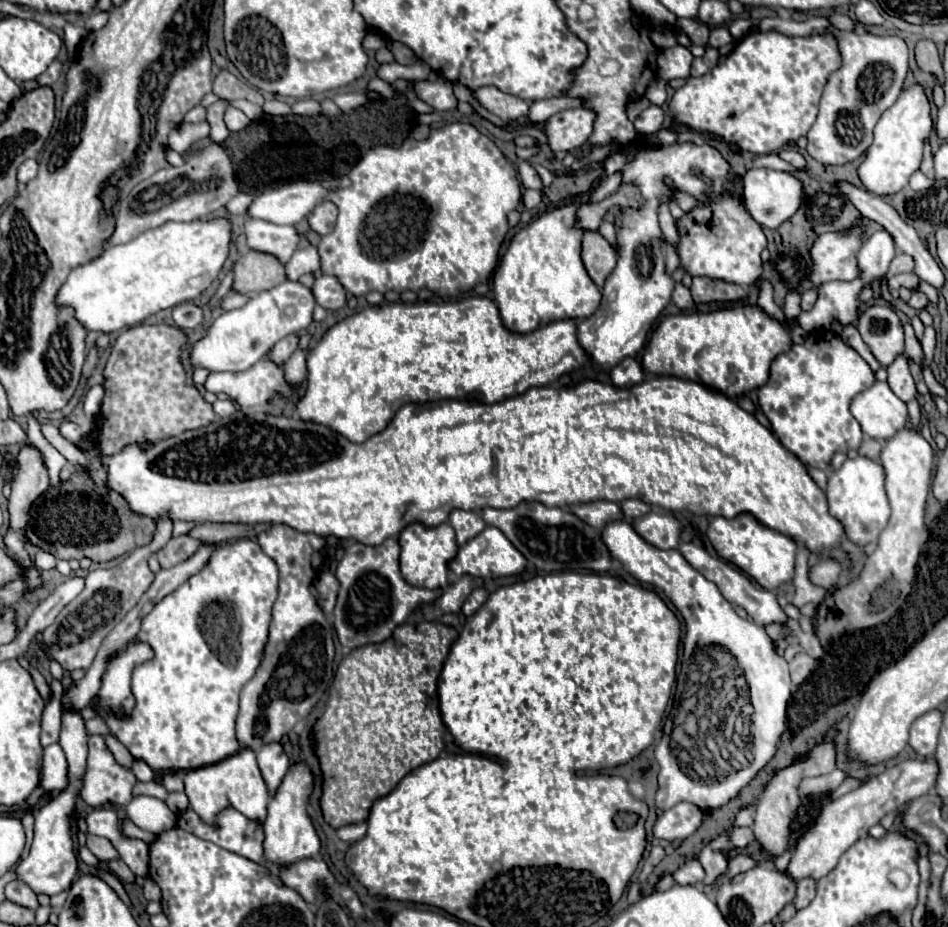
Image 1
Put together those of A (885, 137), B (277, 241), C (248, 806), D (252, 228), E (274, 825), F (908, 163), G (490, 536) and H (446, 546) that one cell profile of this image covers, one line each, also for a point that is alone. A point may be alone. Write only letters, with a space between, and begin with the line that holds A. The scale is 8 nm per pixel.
A F
B D
C
E
G
H

